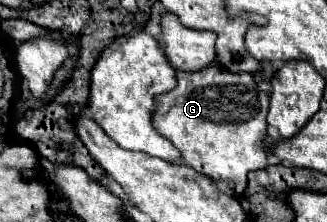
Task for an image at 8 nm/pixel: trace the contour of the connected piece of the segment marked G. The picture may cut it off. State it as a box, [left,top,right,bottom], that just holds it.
[153,66,269,198]

